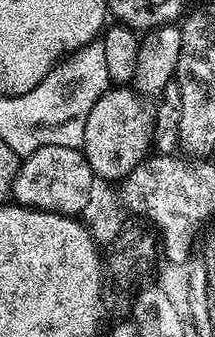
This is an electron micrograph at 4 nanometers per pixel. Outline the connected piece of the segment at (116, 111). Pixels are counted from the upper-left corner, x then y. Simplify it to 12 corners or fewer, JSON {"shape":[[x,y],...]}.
{"shape":[[128,86],[96,100],[82,153],[121,181],[147,157],[155,107]]}

